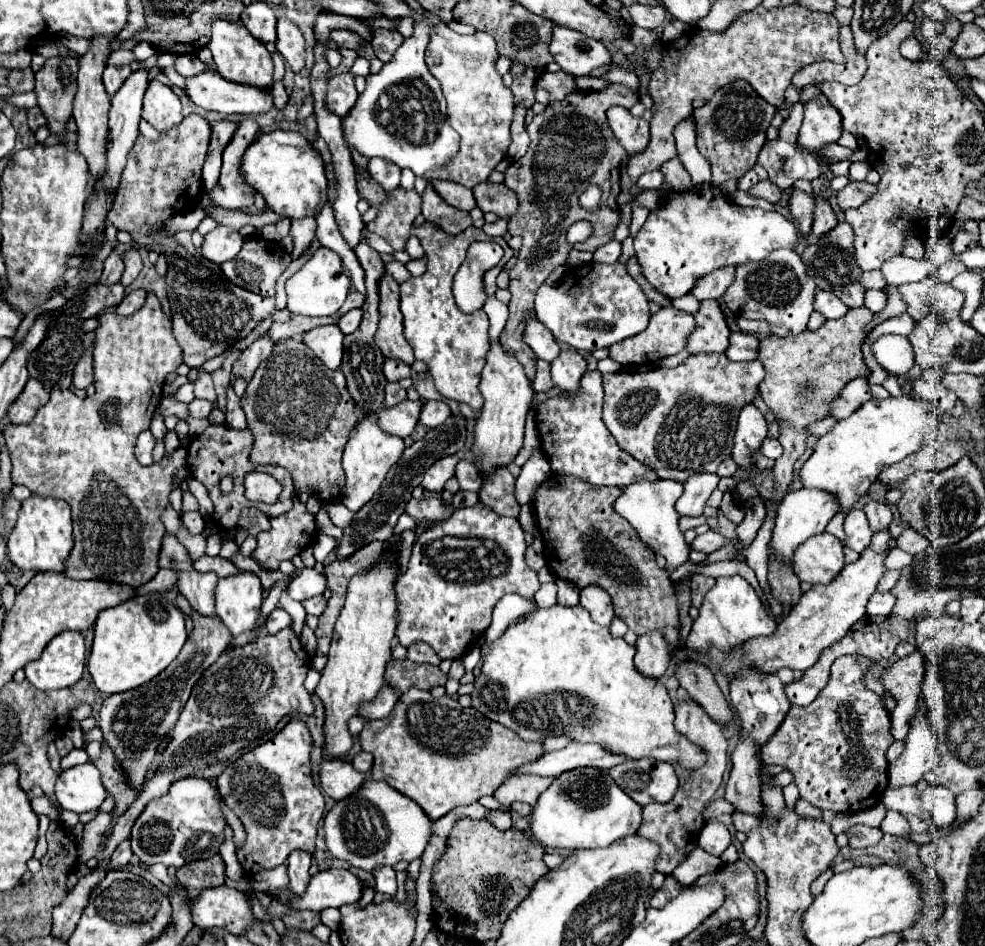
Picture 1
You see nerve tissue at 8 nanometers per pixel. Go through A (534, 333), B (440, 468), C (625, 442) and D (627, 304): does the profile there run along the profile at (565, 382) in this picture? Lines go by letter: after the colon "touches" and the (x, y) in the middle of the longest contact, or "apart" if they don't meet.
A: touches (557, 355)
B: apart
C: apart
D: touches (575, 350)

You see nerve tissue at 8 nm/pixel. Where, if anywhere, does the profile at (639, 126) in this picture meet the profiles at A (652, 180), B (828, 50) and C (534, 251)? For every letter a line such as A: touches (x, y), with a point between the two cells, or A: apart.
A: apart
B: touches (649, 139)
C: touches (611, 128)

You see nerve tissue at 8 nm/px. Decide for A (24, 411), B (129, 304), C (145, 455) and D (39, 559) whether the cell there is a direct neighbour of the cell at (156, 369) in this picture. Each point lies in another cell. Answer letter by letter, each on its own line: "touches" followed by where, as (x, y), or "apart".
A: touches (35, 413)
B: touches (132, 314)
C: touches (134, 451)
D: touches (71, 520)

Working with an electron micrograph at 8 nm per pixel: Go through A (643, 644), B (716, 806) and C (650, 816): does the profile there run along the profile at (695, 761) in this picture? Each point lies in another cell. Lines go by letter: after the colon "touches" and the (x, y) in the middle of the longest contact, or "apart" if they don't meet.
A: touches (638, 670)
B: apart
C: touches (689, 740)

